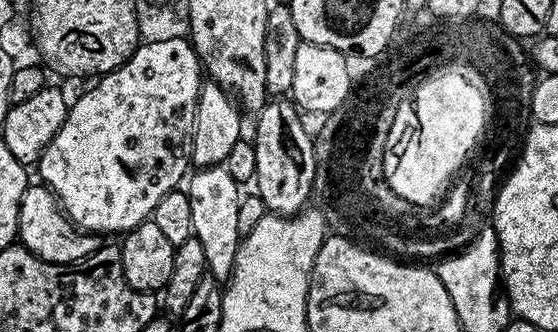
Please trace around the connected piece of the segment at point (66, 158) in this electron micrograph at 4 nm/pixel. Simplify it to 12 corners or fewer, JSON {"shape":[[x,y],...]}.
{"shape":[[140,43],[41,154],[67,219],[126,234],[191,164],[205,69]]}

